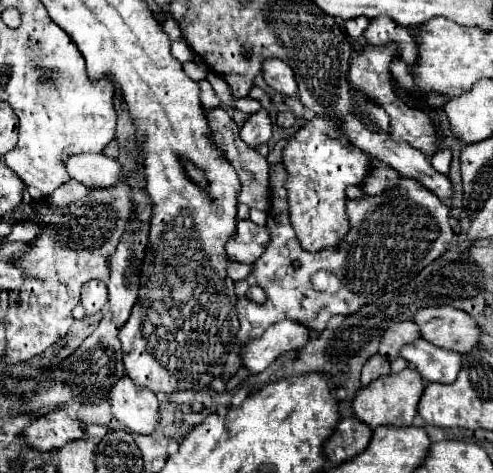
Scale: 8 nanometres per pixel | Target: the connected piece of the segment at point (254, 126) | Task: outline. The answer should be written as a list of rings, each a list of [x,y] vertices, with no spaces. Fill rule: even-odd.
[[[254,113],[248,117],[244,127],[240,129],[240,137],[248,147],[258,147],[262,143],[268,143],[272,137],[272,121],[268,113]]]

